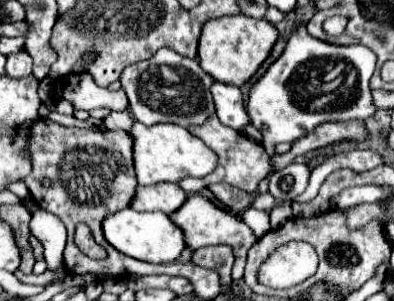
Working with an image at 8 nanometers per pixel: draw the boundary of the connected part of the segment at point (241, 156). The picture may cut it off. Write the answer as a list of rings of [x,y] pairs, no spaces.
[[[210,116],[206,120],[206,124],[202,126],[194,126],[194,128],[188,128],[194,136],[198,136],[210,150],[214,150],[218,154],[218,166],[214,172],[210,172],[206,178],[184,178],[180,182],[182,190],[186,190],[186,194],[194,194],[194,192],[202,192],[204,188],[208,188],[210,184],[214,182],[226,182],[226,184],[232,184],[232,186],[238,186],[246,192],[256,192],[258,188],[258,182],[262,178],[266,178],[266,174],[270,172],[270,156],[266,154],[264,146],[260,142],[254,142],[246,136],[242,136],[238,130],[230,128],[230,126],[224,126],[218,116]]]

